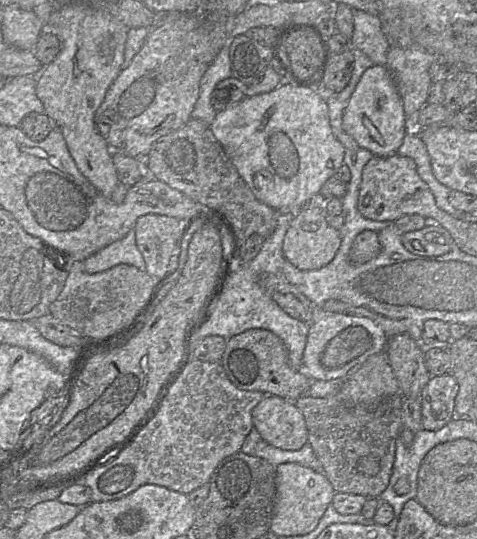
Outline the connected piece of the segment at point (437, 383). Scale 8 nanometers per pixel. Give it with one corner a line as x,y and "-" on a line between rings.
452,374
431,376
420,396
423,429
437,431
456,416
458,392
459,384

